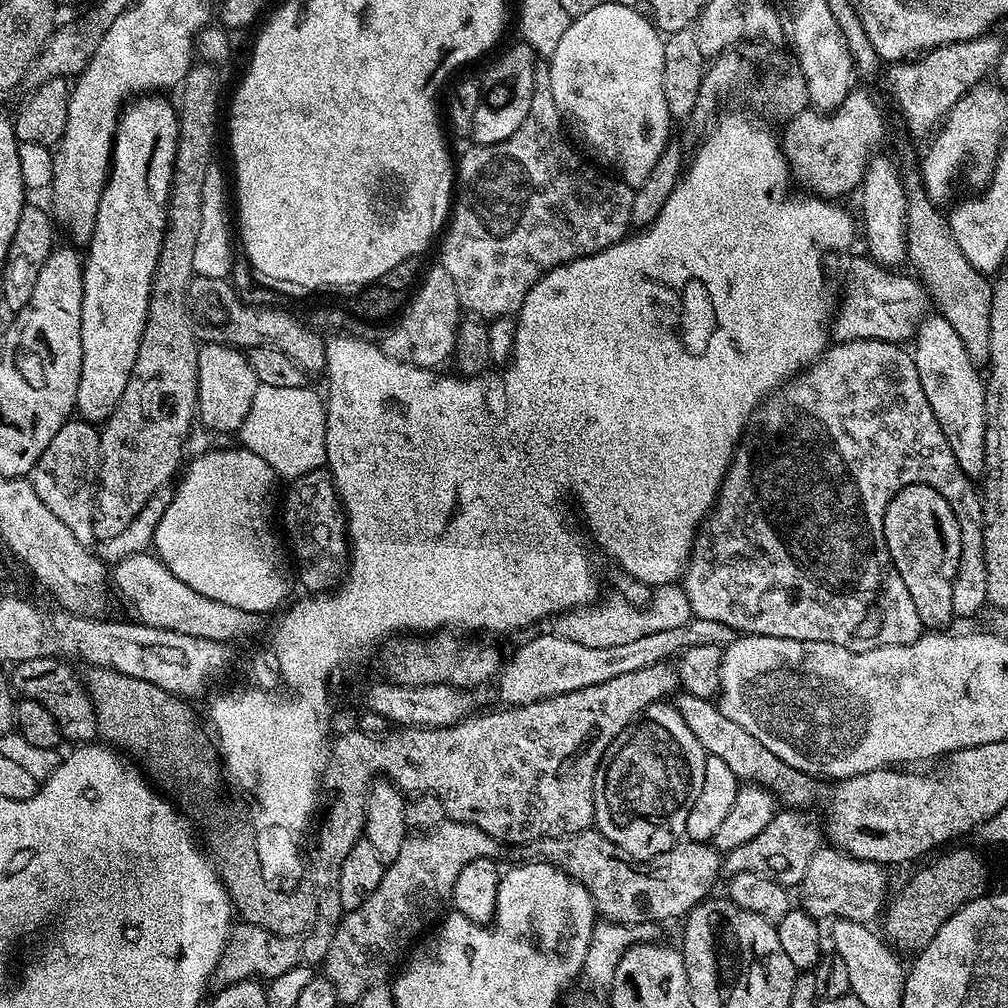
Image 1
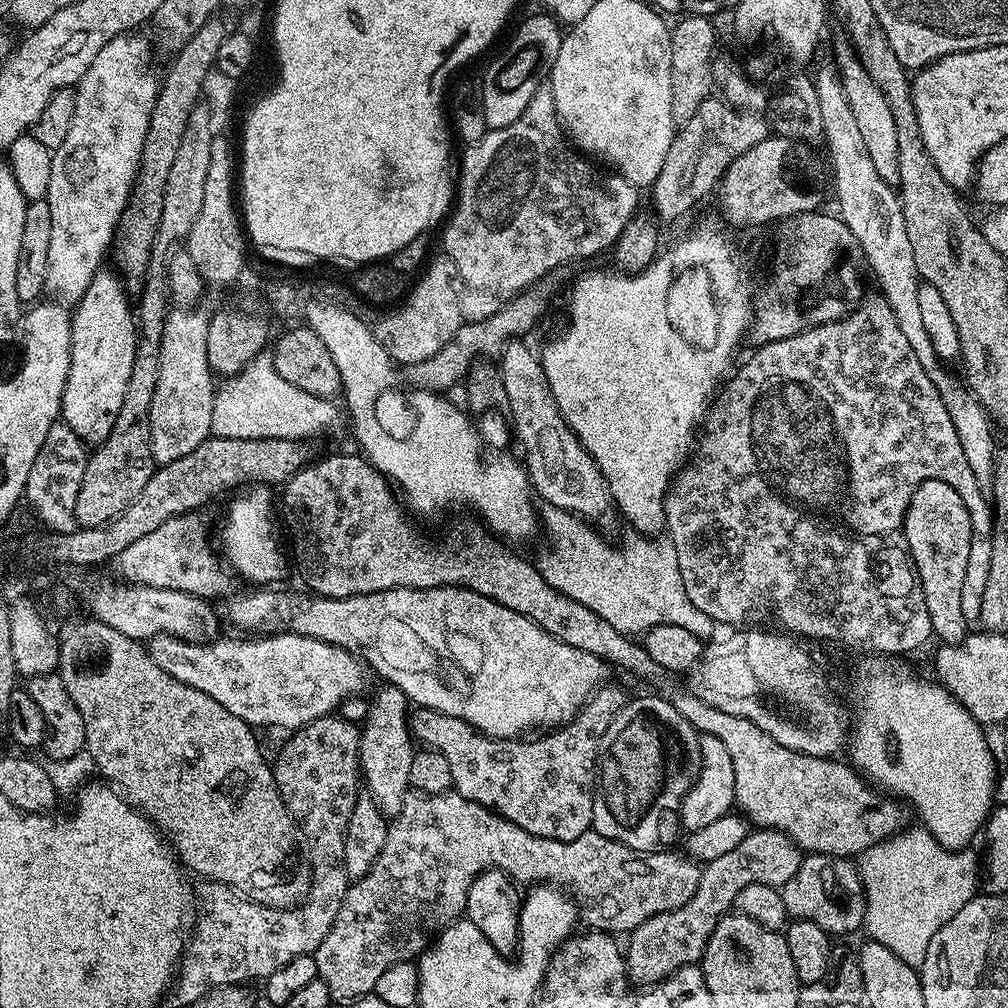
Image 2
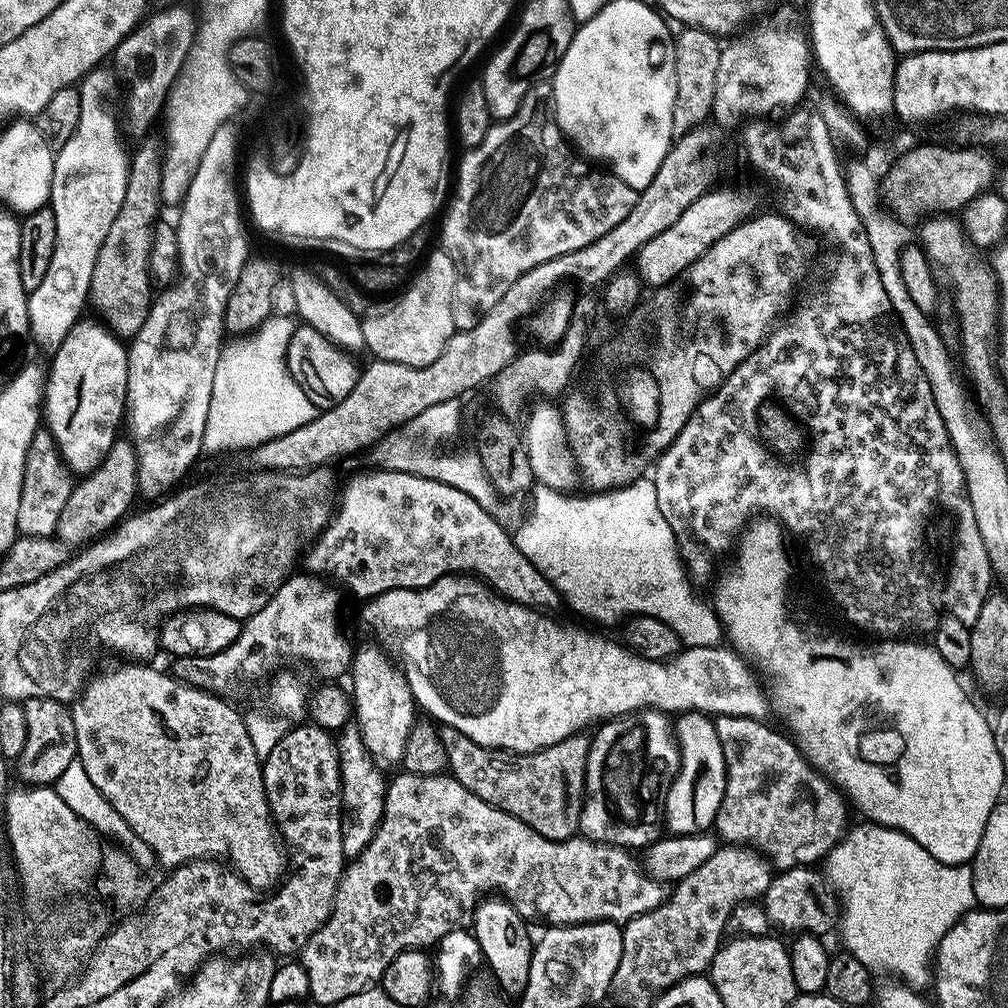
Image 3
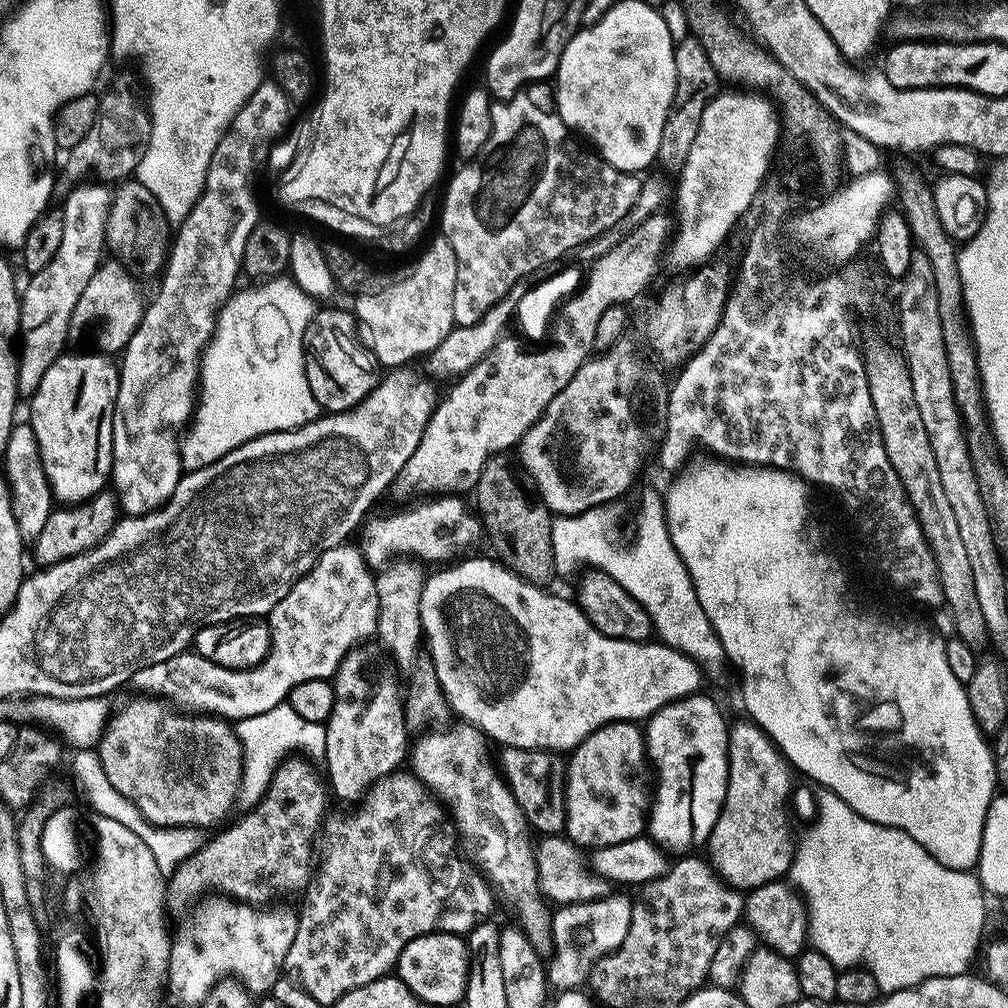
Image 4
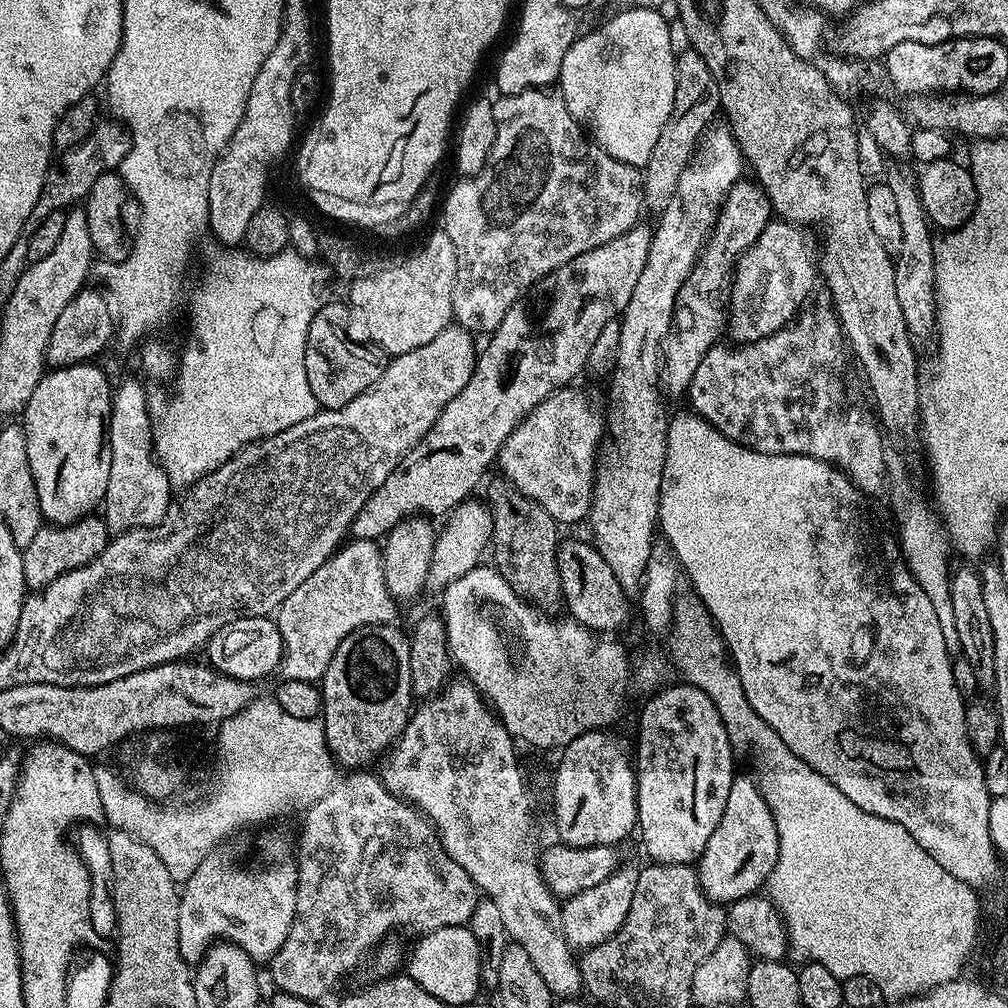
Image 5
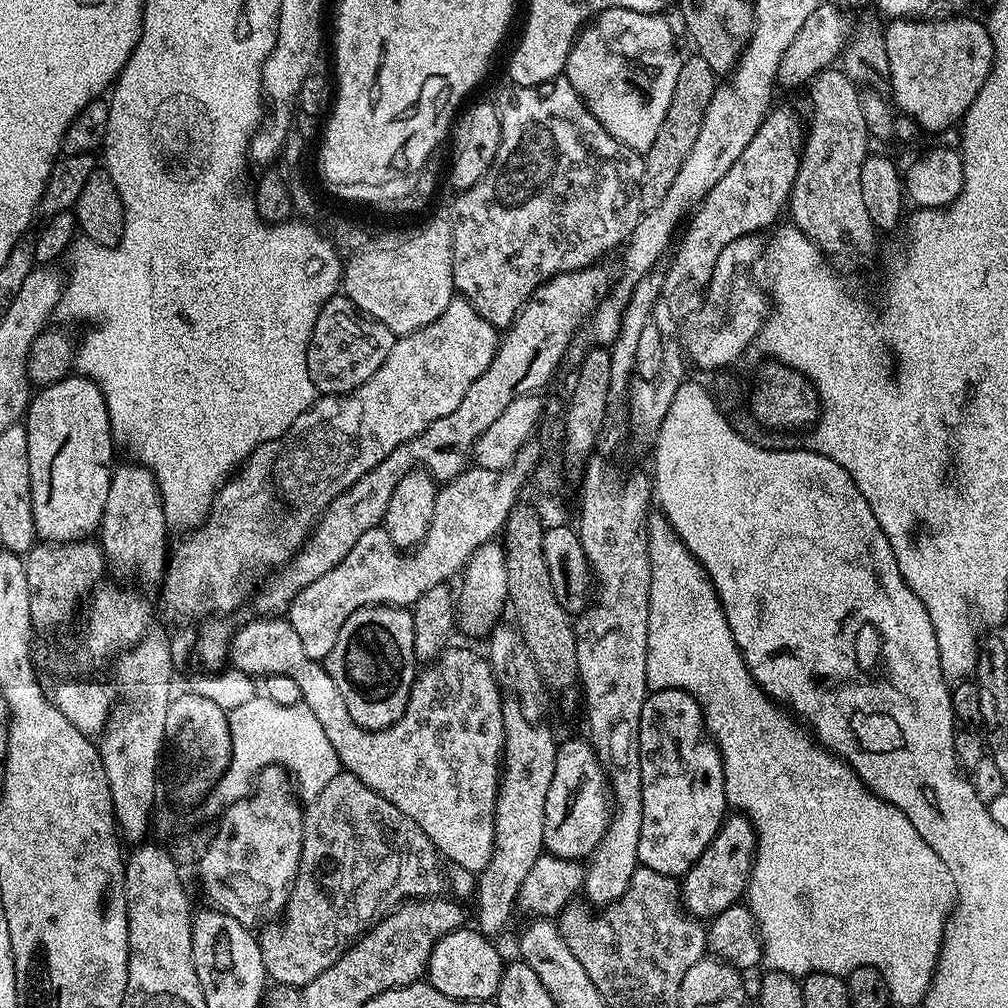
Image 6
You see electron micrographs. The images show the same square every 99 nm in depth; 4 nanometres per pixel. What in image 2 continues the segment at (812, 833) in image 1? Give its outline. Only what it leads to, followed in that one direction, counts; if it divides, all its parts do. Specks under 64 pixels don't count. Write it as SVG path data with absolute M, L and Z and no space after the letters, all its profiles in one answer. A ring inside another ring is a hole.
M772 828L749 831L748 836L734 846L734 850L707 861L701 867L700 881L692 897L681 908L654 914L654 918L646 918L646 922L630 933L627 937L628 948L626 946L628 980L633 985L651 986L680 968L703 960L712 927L735 905L738 890L755 884L781 889L794 876L801 859L801 849L788 836Z

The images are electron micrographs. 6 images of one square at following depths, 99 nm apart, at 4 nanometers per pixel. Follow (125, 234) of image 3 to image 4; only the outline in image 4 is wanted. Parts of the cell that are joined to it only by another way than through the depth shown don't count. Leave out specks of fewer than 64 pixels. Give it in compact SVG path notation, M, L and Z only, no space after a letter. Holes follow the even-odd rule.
M106 260L96 268L94 276L86 282L78 303L71 314L69 339L86 342L104 354L121 353L127 347L134 330L141 324L146 307L140 288L121 261Z

